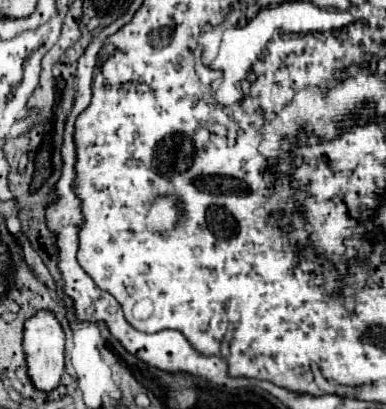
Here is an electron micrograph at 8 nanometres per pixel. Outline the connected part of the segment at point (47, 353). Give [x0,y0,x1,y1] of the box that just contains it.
[23,311,65,391]

